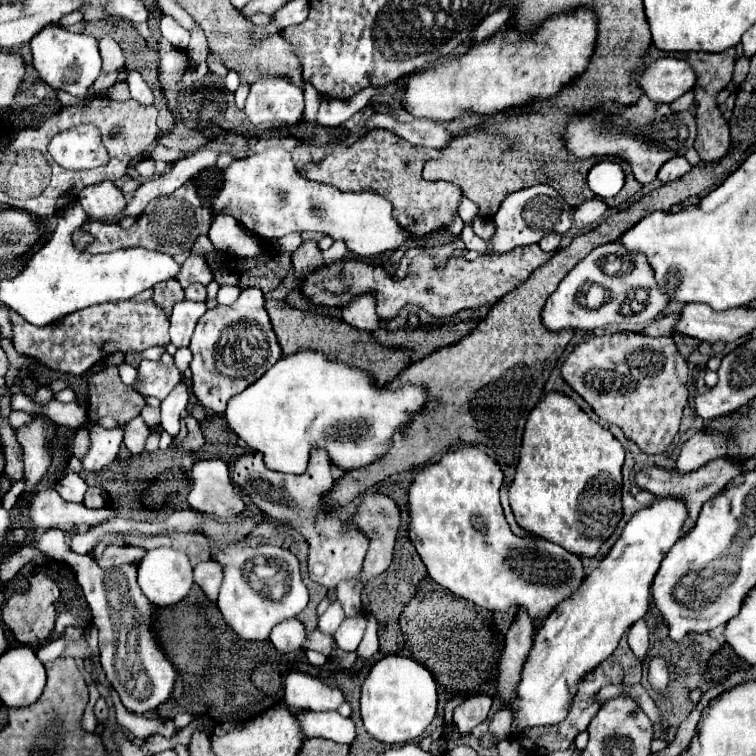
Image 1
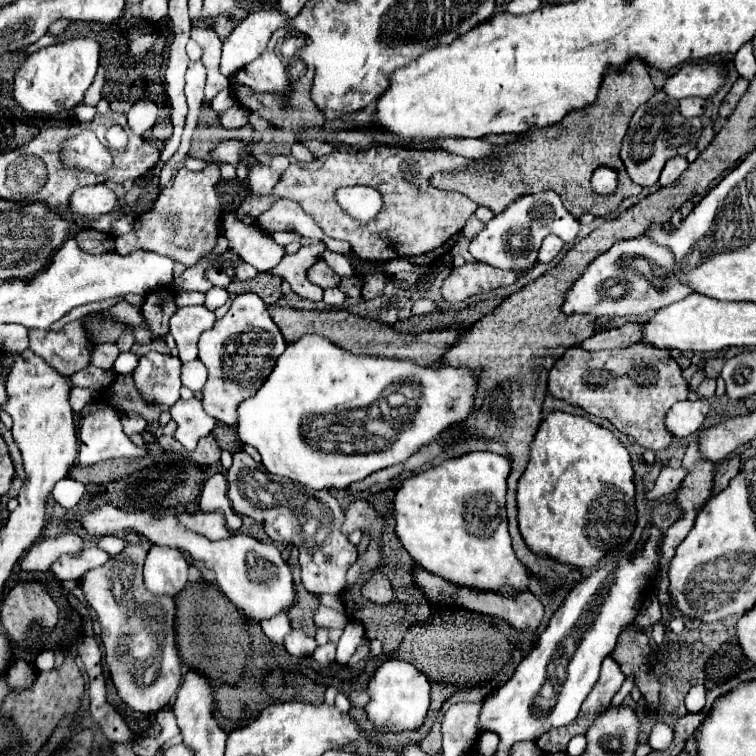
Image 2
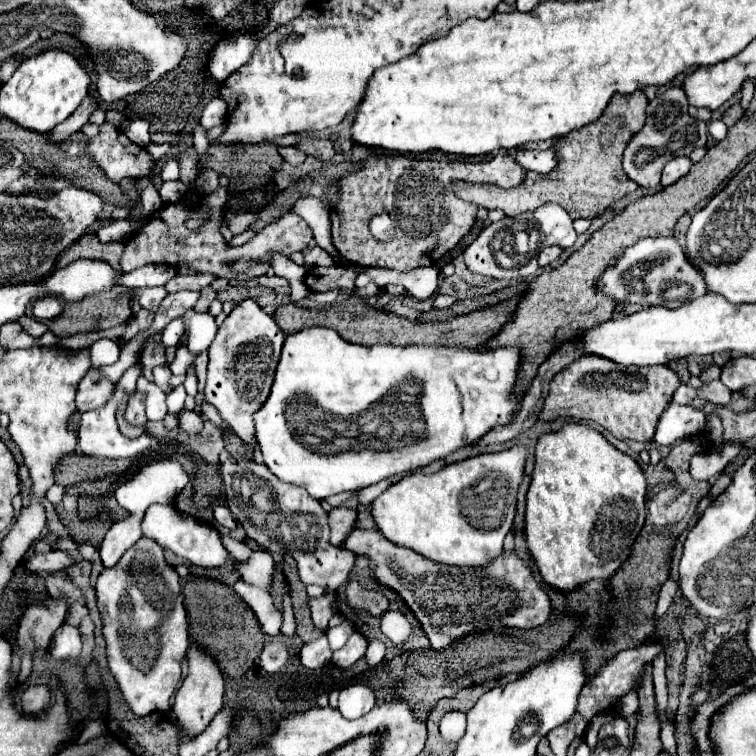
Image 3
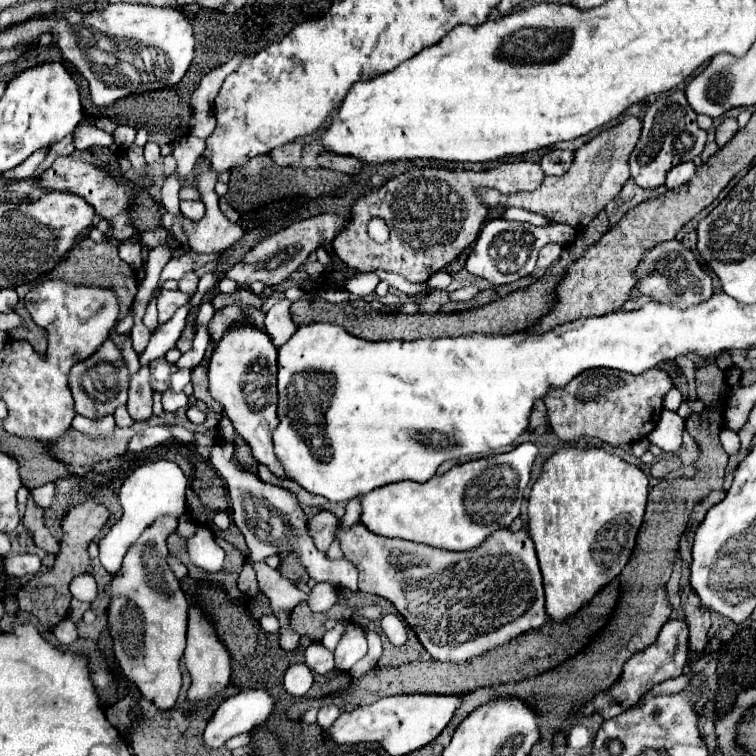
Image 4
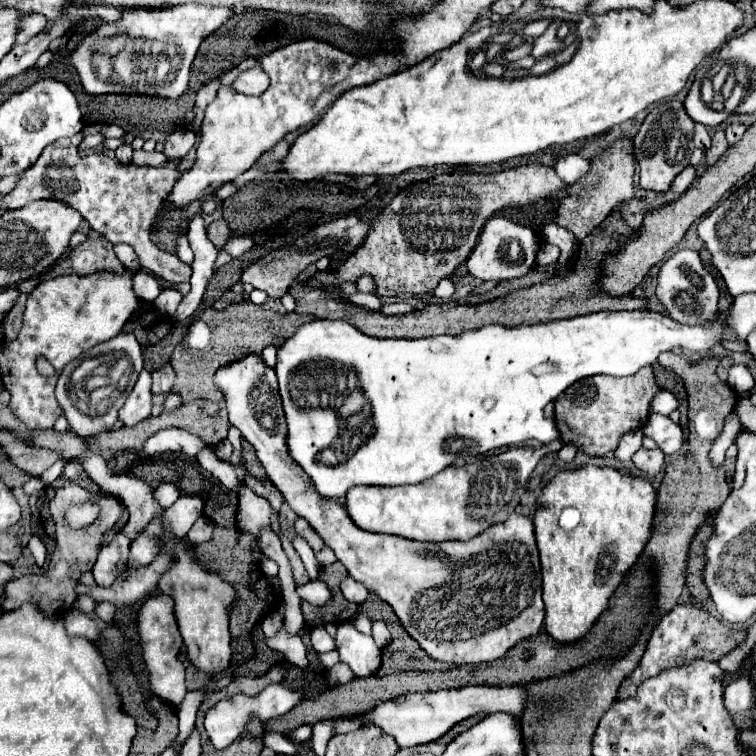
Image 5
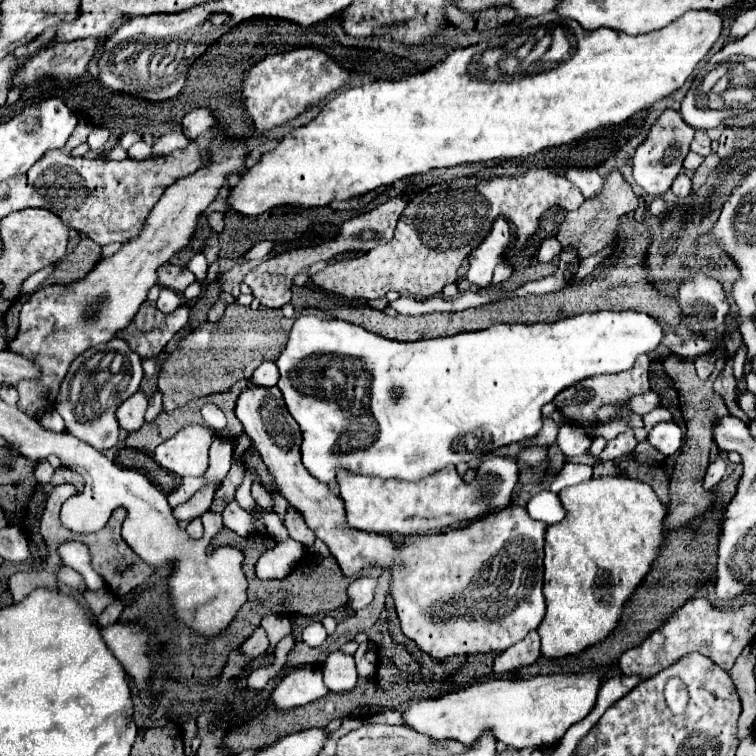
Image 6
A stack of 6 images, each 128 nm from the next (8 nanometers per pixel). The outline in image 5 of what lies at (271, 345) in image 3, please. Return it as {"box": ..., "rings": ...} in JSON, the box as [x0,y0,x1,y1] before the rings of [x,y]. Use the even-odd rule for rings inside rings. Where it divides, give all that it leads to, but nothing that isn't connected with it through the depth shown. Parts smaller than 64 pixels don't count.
{"box":[214,352,544,666],"rings":[[[250,352],[248,356],[226,364],[216,370],[214,384],[224,394],[230,424],[236,426],[242,436],[254,446],[258,460],[262,462],[272,484],[284,494],[290,508],[306,518],[316,532],[324,538],[326,546],[334,550],[338,560],[346,566],[348,574],[364,584],[370,592],[378,594],[384,602],[392,606],[400,618],[404,630],[432,656],[434,660],[448,662],[454,666],[462,664],[480,664],[502,658],[518,640],[534,636],[540,632],[544,622],[544,602],[542,602],[542,576],[538,562],[538,548],[534,542],[534,524],[530,518],[512,514],[506,522],[496,524],[480,532],[468,542],[418,542],[400,536],[372,534],[356,524],[348,516],[346,508],[340,502],[326,500],[316,494],[310,476],[288,456],[284,444],[286,422],[282,412],[282,402],[278,394],[278,378],[274,368],[266,366],[260,354]]]}

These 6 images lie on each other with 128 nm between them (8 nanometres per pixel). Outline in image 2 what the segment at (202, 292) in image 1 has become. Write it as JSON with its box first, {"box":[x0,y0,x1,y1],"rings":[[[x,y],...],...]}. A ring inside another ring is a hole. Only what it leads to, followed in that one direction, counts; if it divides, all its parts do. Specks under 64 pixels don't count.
{"box":[176,292,204,306],"rings":[[[178,292],[178,294],[176,294],[176,304],[178,304],[178,306],[204,304],[204,294],[202,294],[202,292]]]}

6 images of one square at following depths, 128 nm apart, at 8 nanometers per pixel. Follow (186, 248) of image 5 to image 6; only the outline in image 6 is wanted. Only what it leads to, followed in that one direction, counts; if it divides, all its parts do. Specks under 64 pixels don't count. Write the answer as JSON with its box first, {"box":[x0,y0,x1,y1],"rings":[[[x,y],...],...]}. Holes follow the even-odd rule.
{"box":[188,254,208,280],"rings":[[[194,254],[194,256],[190,258],[190,262],[188,262],[188,268],[196,274],[198,280],[204,278],[204,274],[206,274],[206,270],[208,270],[208,262],[206,262],[204,254]]]}

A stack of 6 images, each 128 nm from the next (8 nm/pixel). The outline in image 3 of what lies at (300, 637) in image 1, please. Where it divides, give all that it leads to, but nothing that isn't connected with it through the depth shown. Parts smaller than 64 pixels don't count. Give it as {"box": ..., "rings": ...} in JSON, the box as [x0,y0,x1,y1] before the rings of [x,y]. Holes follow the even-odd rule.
{"box":[232,580,282,636],"rings":[[[238,580],[232,588],[254,610],[254,614],[256,614],[262,630],[268,636],[278,636],[280,628],[282,628],[282,612],[276,610],[276,606],[272,602],[272,596],[268,592],[260,590],[260,588],[244,584],[242,580]]]}

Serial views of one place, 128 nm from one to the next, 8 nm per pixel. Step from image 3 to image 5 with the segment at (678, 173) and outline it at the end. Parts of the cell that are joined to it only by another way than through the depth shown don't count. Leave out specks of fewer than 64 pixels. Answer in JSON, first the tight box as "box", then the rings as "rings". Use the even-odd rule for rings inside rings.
{"box":[670,166,696,194],"rings":[[[686,166],[676,178],[674,178],[674,182],[672,182],[672,186],[670,186],[670,190],[672,192],[676,192],[676,194],[682,194],[690,184],[692,184],[692,180],[696,178],[696,168],[692,168],[692,166]]]}

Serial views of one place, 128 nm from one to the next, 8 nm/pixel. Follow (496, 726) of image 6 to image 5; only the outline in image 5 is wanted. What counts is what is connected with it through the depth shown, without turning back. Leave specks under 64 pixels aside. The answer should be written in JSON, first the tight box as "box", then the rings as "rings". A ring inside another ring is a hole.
{"box":[360,686,528,748],"rings":[[[466,686],[460,690],[438,690],[438,692],[414,692],[398,696],[396,700],[380,702],[372,712],[360,716],[362,724],[374,724],[382,732],[388,732],[398,744],[398,748],[410,748],[418,744],[426,744],[444,736],[454,724],[476,716],[478,712],[494,714],[494,712],[508,712],[520,724],[520,716],[524,712],[524,704],[528,694],[520,686],[504,686],[504,688],[488,688],[488,686]]]}

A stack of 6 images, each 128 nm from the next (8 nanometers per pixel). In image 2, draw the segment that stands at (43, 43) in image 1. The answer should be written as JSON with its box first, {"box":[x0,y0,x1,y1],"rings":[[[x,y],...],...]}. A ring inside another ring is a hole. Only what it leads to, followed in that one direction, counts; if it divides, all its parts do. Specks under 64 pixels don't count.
{"box":[14,38,100,116],"rings":[[[94,38],[64,40],[48,48],[40,48],[26,58],[14,76],[14,98],[26,112],[54,116],[60,110],[70,110],[84,98],[84,92],[94,82],[100,60],[100,44]]]}

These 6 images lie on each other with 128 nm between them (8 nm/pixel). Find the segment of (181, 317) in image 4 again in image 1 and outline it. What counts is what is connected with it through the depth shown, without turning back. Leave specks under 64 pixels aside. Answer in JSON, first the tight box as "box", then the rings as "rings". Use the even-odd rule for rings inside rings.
{"box":[82,424,122,472],"rings":[[[98,424],[90,426],[90,450],[82,460],[82,470],[84,472],[100,472],[104,466],[108,466],[122,444],[122,428],[110,428],[104,430]]]}

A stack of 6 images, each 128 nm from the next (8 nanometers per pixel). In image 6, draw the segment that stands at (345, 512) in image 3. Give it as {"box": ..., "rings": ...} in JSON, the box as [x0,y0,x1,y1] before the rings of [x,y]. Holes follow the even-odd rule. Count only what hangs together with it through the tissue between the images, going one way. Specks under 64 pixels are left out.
{"box":[284,508,316,548],"rings":[[[288,508],[288,514],[286,514],[284,524],[286,524],[286,528],[288,528],[290,538],[298,540],[298,542],[300,542],[300,544],[304,544],[306,548],[310,548],[310,546],[314,544],[314,540],[316,540],[314,532],[306,526],[306,522],[302,520],[302,514],[300,514],[300,512],[296,512],[294,508]]]}

